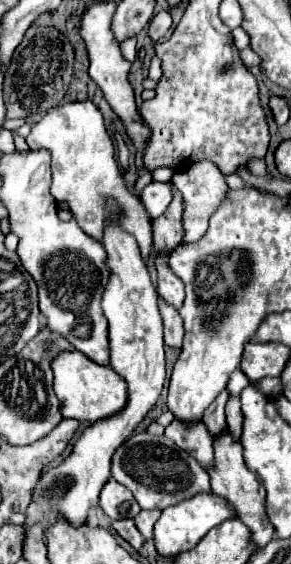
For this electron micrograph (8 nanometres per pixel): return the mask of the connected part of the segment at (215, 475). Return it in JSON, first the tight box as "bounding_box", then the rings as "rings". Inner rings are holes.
{"bounding_box":[210,434,274,548],"rings":[[[228,434],[222,436],[222,440],[214,444],[214,460],[216,460],[216,468],[210,474],[212,494],[228,500],[228,504],[236,510],[236,518],[250,528],[250,542],[256,548],[264,548],[274,538],[274,526],[270,524],[268,514],[266,514],[266,492],[260,480],[252,472],[248,472],[244,464],[242,444],[234,444],[234,440],[230,440]]]}

